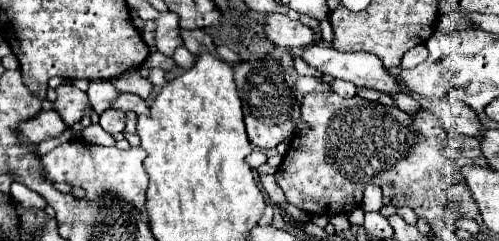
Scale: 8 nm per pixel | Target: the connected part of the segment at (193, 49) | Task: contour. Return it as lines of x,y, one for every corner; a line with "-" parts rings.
181,30
181,40
183,40
183,46
191,54
197,54
203,44
207,44
207,48
211,48
211,52
215,54
215,46
211,42
211,36
205,34
203,30

